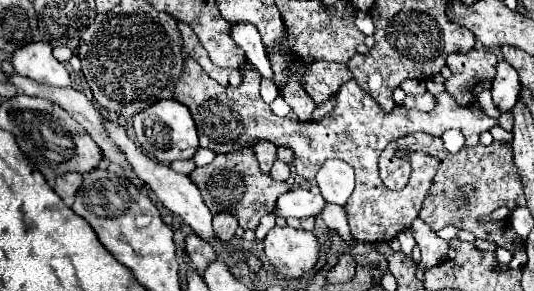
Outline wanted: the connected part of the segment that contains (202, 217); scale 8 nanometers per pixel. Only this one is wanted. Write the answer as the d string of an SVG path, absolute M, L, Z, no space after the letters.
M107 121L107 127L105 127L105 131L107 131L107 135L111 137L111 141L123 151L123 155L125 155L125 159L127 159L127 163L131 165L131 169L133 169L133 173L145 183L145 187L149 187L149 191L153 191L155 195L157 195L157 199L173 213L173 215L179 215L201 239L211 239L213 237L213 227L211 227L211 211L207 209L207 205L203 203L203 199L201 199L201 193L199 193L199 189L193 185L193 181L187 177L187 175L183 175L183 173L177 173L177 171L173 171L171 167L167 167L167 165L161 165L161 163L157 163L157 161L153 161L153 159L149 159L129 137L127 137L127 133L125 133L125 129L119 125L119 123L115 123L115 121Z

